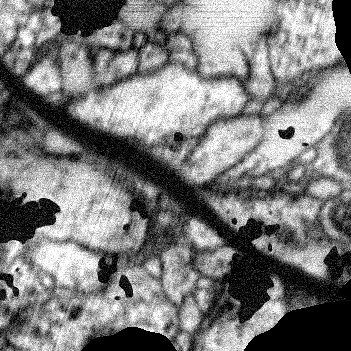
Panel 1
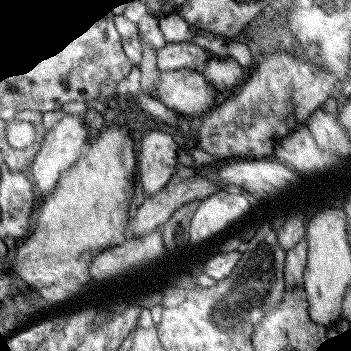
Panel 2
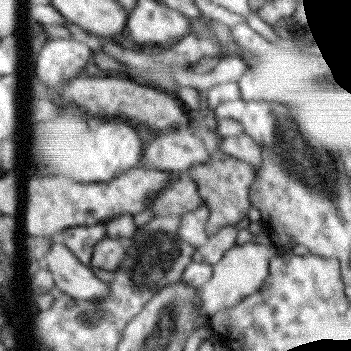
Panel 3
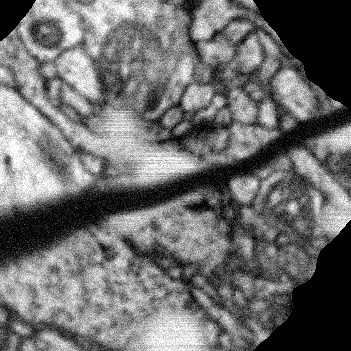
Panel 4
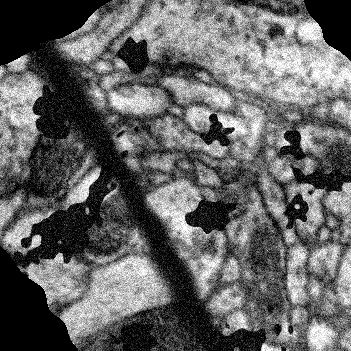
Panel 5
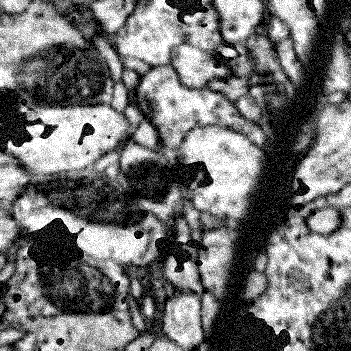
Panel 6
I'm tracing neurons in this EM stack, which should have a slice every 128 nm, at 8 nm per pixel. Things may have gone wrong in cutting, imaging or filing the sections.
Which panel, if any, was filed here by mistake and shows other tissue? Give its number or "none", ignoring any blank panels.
4

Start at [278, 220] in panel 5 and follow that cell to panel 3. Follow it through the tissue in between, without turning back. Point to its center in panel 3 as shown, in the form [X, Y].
[179, 197]

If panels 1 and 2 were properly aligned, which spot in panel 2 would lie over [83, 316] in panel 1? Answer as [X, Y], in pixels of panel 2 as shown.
[57, 80]

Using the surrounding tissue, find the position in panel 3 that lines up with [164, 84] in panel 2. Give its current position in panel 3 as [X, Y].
[97, 6]

